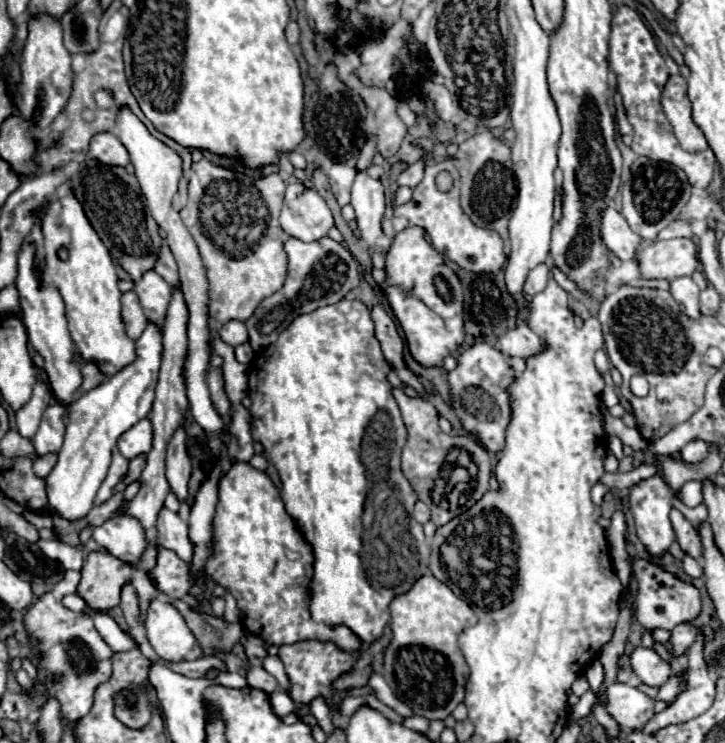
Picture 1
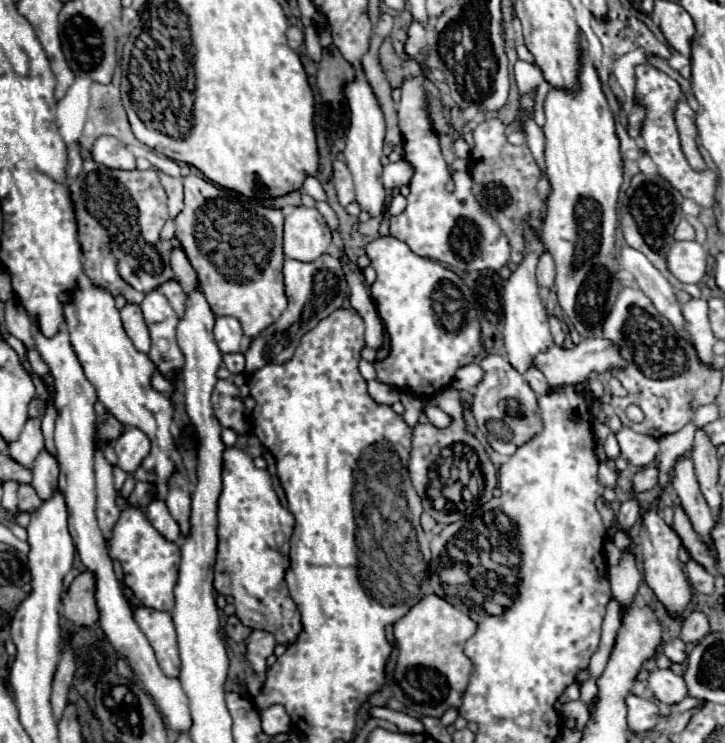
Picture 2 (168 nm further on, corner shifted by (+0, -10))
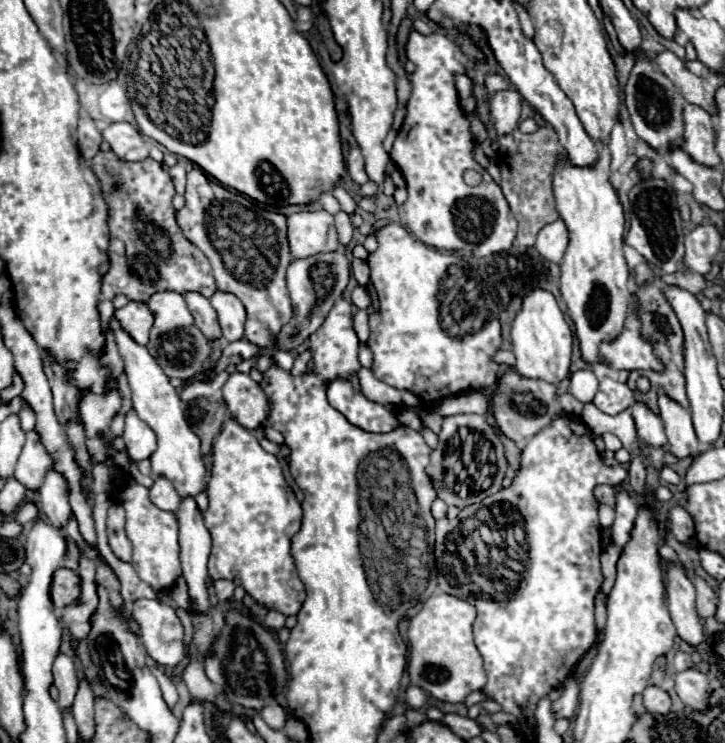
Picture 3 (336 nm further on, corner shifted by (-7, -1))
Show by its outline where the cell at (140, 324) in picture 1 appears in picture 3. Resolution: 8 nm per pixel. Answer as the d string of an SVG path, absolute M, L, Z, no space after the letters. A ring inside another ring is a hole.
M129 302L127 306L115 310L115 318L135 342L147 344L149 330L153 328L153 314L145 302Z

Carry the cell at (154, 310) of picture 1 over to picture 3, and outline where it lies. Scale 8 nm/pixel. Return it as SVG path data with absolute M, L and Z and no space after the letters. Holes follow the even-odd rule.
M155 292L149 302L149 310L155 316L155 324L151 328L151 338L147 344L149 354L159 362L159 366L165 370L169 378L181 378L189 380L193 374L199 374L209 358L209 344L207 338L201 334L201 330L195 326L191 312L187 310L187 304L181 294L177 292Z

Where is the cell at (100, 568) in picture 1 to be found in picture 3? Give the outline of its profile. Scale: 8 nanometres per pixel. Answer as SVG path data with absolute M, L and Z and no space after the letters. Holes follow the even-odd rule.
M59 568L53 576L53 586L51 586L51 598L55 608L75 604L79 600L79 594L81 594L79 574L69 568Z

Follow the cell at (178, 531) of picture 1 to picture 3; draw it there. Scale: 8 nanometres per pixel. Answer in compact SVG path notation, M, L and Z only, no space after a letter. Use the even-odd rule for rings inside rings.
M155 478L155 484L149 490L149 496L157 508L167 510L167 512L175 512L179 508L179 502L181 502L179 494L175 492L173 484L167 478Z

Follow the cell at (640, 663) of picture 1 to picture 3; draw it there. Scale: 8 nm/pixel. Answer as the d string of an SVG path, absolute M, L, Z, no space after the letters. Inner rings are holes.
M689 668L683 672L673 672L671 678L675 682L675 692L685 706L695 710L707 710L709 678L703 672Z

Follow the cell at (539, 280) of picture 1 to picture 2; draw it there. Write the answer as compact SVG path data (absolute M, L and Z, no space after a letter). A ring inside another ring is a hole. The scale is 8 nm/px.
M544 251L538 259L538 267L536 267L536 279L540 287L552 287L554 285L554 261L550 257L548 251Z

